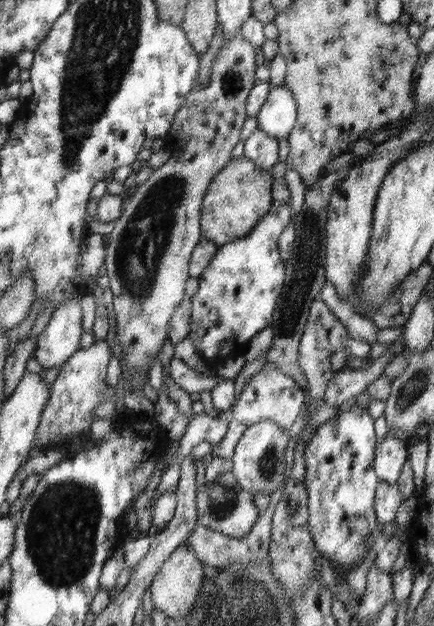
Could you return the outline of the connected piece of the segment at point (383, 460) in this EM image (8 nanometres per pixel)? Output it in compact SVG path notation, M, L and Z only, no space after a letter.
M389 433L382 441L379 441L374 465L379 479L396 485L403 464L408 460L407 449L406 441L397 438L397 436L391 436Z

